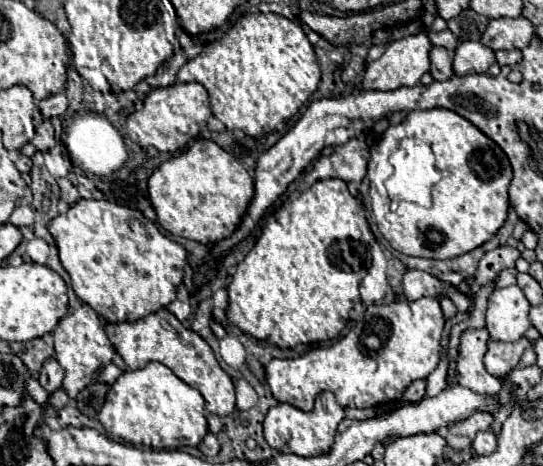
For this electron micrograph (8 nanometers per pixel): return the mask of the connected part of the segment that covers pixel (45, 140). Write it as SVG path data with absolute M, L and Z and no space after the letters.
M36 132L31 143L34 145L37 151L44 152L50 148L53 148L57 142L53 135L51 136L48 133Z

